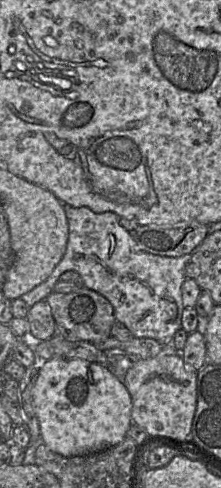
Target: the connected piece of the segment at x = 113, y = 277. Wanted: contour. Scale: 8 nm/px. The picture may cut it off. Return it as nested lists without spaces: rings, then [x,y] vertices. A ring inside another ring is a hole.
[[[64,205],[68,221],[66,252],[51,275],[43,283],[22,295],[28,307],[45,300],[53,292],[55,284],[66,271],[76,271],[84,287],[98,292],[113,306],[115,319],[125,325],[136,338],[152,338],[162,345],[172,343],[175,333],[181,328],[183,311],[182,285],[186,279],[185,267],[191,261],[191,254],[180,257],[160,256],[138,248],[133,236],[120,225],[120,217],[114,212],[95,213],[88,207]]]

